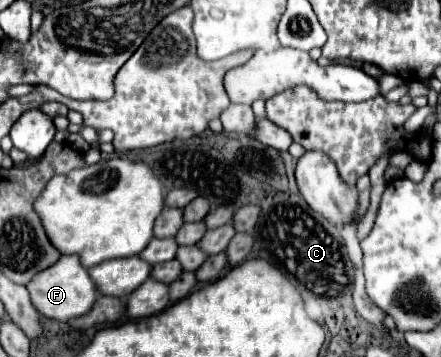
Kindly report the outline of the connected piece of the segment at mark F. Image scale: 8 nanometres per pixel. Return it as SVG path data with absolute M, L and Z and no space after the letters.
M76 254L62 256L56 266L50 266L50 270L44 270L44 274L36 274L36 278L32 278L26 288L32 294L32 304L38 308L38 312L58 322L68 322L72 318L88 314L100 296L94 280L90 278L88 270L80 264L80 256Z

